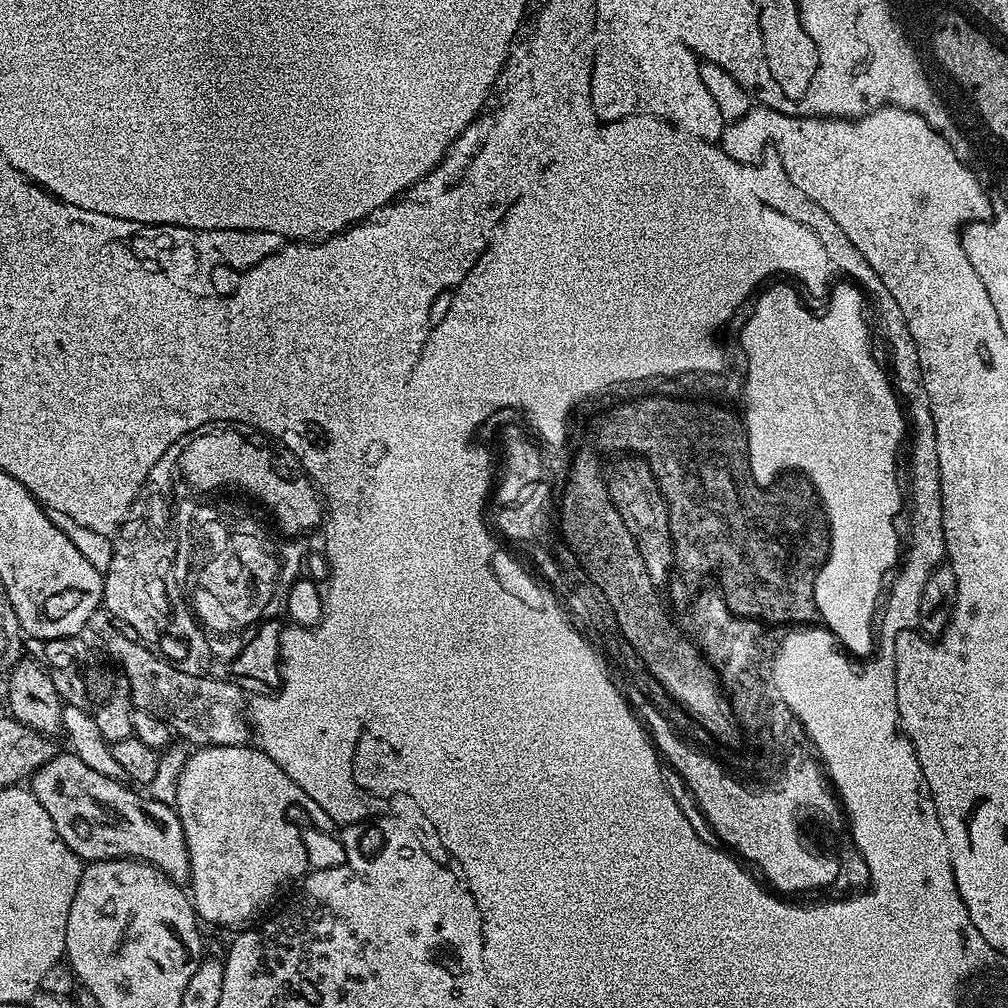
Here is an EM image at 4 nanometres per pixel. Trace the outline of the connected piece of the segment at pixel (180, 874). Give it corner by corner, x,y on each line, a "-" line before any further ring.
73,759
72,764
56,764
49,762
36,769
30,780
30,791
46,806
50,818
54,822
54,830
74,850
74,854
82,862
93,860
145,860
181,886
189,883
192,874
192,863
186,846
186,838
182,834
182,822
178,818
175,807
163,804
144,794
139,796
127,783
106,778
106,774
98,774
98,770
90,770
86,762

